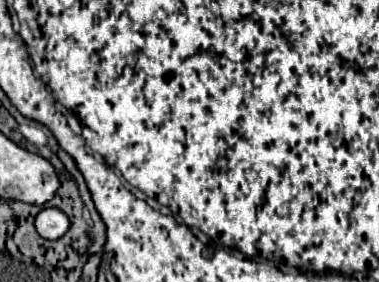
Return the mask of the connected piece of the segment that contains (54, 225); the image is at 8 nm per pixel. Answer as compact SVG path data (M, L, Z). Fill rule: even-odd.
M48 207L48 209L42 209L38 215L36 215L36 231L44 237L44 239L58 239L66 233L70 221L68 217L56 209L56 207Z

